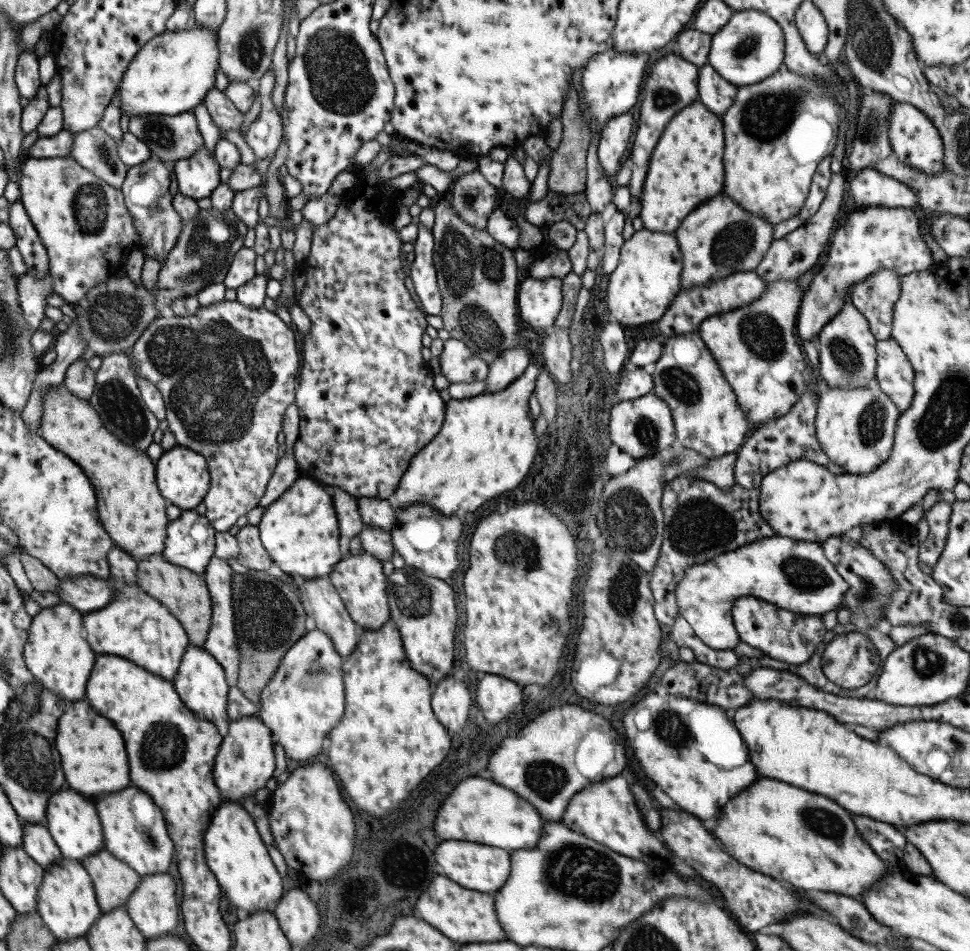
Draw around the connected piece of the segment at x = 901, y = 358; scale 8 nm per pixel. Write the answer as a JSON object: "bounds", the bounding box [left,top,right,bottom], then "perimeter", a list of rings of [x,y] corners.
{"bounds":[875,339,913,413],"perimeter":[[[893,339],[876,341],[875,350],[875,382],[901,413],[909,408],[913,398],[913,369]]]}

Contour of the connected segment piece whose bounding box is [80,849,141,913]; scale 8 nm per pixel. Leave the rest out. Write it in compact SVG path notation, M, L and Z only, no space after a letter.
M104 849L82 859L81 867L90 876L100 912L124 906L141 876Z

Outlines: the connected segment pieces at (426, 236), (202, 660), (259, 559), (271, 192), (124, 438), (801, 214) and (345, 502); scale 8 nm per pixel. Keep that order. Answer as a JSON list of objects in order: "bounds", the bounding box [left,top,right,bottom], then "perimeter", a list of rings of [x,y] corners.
[{"bounds":[410,224,442,316],"perimeter":[[[416,224],[417,236],[412,242],[413,250],[410,256],[410,278],[423,312],[437,316],[442,305],[442,296],[436,281],[436,272],[432,263],[434,238],[432,230]]]},{"bounds":[172,643,229,729],"perimeter":[[[191,643],[184,648],[179,666],[172,678],[172,685],[181,702],[193,714],[196,714],[199,718],[207,719],[221,729],[228,724],[229,718],[226,718],[225,709],[229,686],[224,679],[221,665],[205,649]]]},{"bounds":[234,525,272,570],"perimeter":[[[257,525],[242,526],[234,537],[238,546],[238,562],[249,570],[267,570],[272,560],[260,543]]]},{"bounds":[263,137,288,217],"perimeter":[[[281,137],[281,142],[276,149],[275,156],[265,171],[265,188],[263,189],[263,196],[267,201],[267,215],[270,217],[277,217],[280,206],[285,202],[283,186],[278,176],[278,168],[285,162],[288,152],[287,140],[284,137]]]},{"bounds":[87,353,158,452],"perimeter":[[[124,353],[99,355],[99,357],[101,366],[94,373],[95,386],[93,394],[87,401],[107,432],[114,434],[121,442],[127,443],[127,446],[144,452],[152,442],[151,434],[157,429],[158,421],[140,396],[134,374],[130,369],[129,358]]]},{"bounds":[798,155,832,223],"perimeter":[[[831,155],[825,156],[825,158],[819,161],[815,172],[810,180],[808,193],[806,194],[804,203],[798,212],[798,220],[801,223],[805,222],[820,205],[822,198],[824,197],[826,186],[830,181],[832,172],[830,171]]]},{"bounds":[327,486,364,556],"perimeter":[[[330,486],[327,491],[332,498],[332,505],[338,520],[339,550],[344,556],[348,552],[349,539],[359,534],[364,524],[356,509],[357,498],[351,497],[348,492],[339,487]]]}]

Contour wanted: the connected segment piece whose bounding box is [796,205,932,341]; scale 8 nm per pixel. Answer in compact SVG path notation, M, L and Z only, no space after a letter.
M875 205L862 206L847 216L845 224L831 235L828 249L825 252L825 261L813 276L800 300L796 314L796 329L803 340L811 341L818 336L821 327L831 320L841 310L847 300L850 286L859 284L869 278L876 270L886 268L892 270L900 278L903 275L925 270L932 264L928 248L921 238L915 213L903 207L880 207Z

